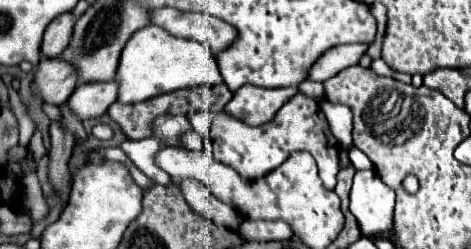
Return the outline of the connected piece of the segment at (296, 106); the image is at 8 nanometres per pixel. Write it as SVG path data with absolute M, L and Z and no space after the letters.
M296 94L294 98L290 98L276 112L276 118L262 126L246 126L234 118L228 118L226 114L218 114L218 118L212 120L210 136L212 136L212 146L214 146L214 158L218 162L234 168L248 182L254 182L254 180L270 174L292 152L306 150L314 156L314 160L318 164L318 174L320 174L324 188L332 190L336 184L340 146L338 146L336 138L332 136L326 116L322 114L318 102L312 98L306 98L302 94Z

